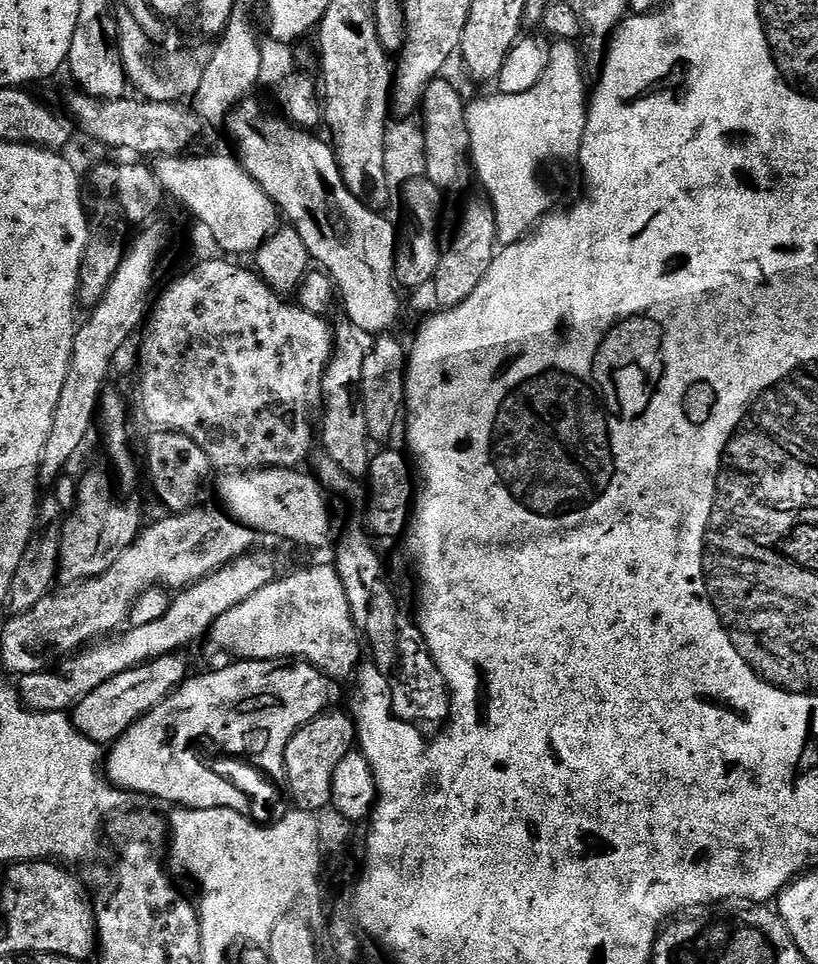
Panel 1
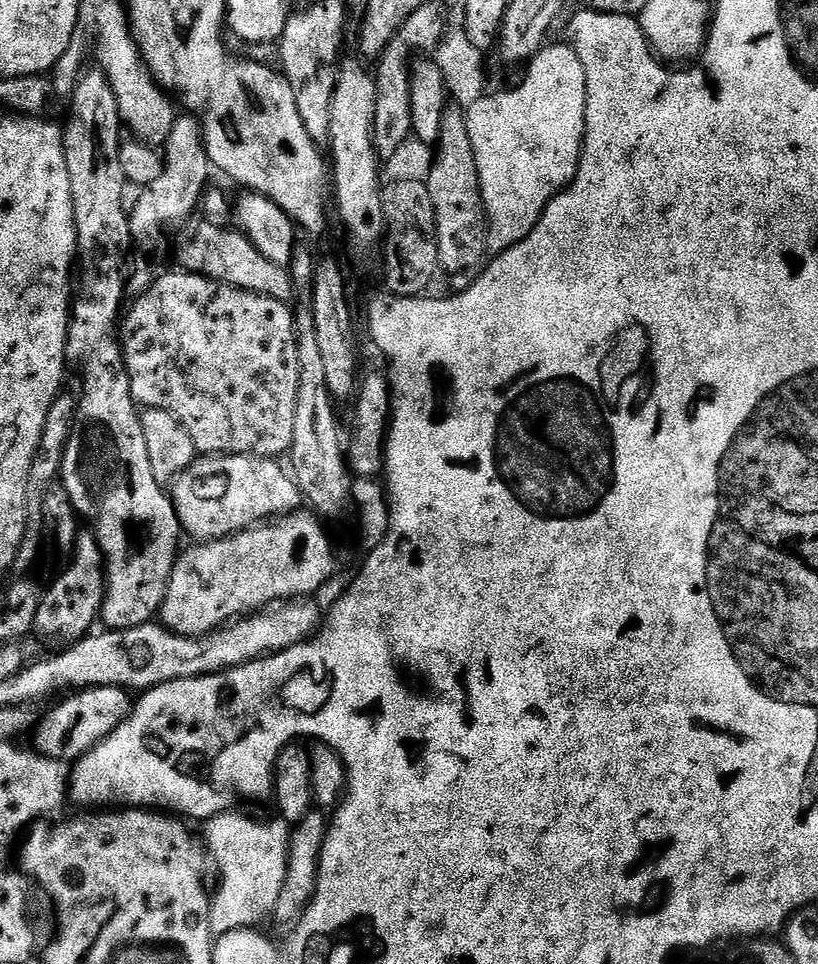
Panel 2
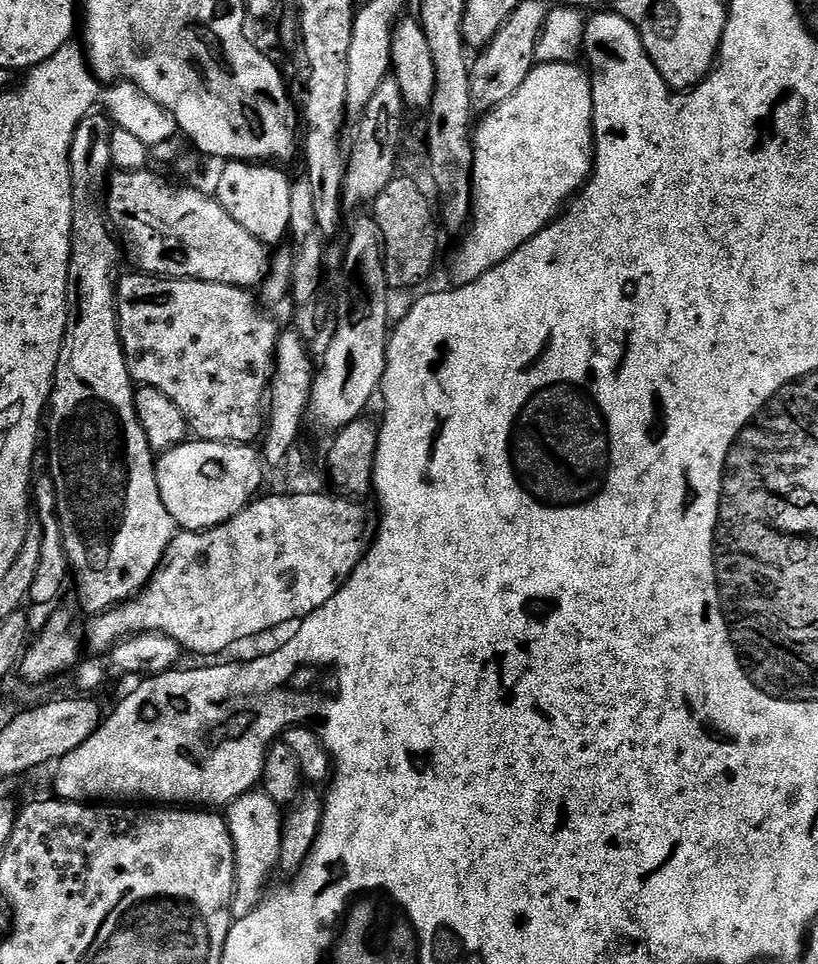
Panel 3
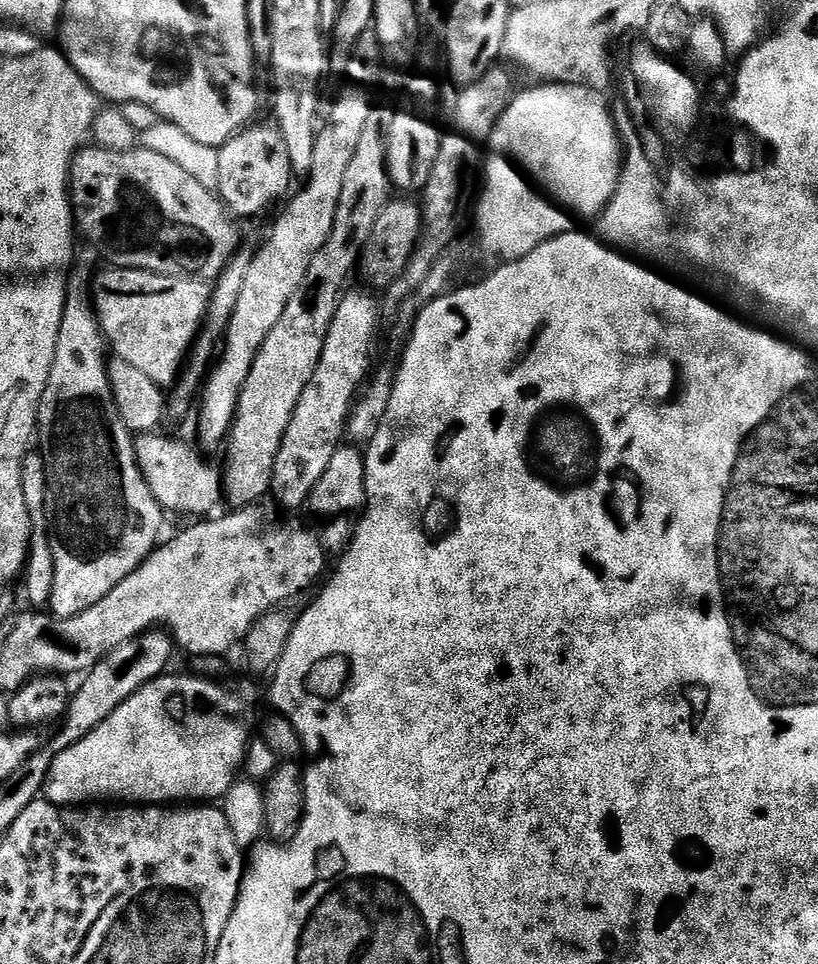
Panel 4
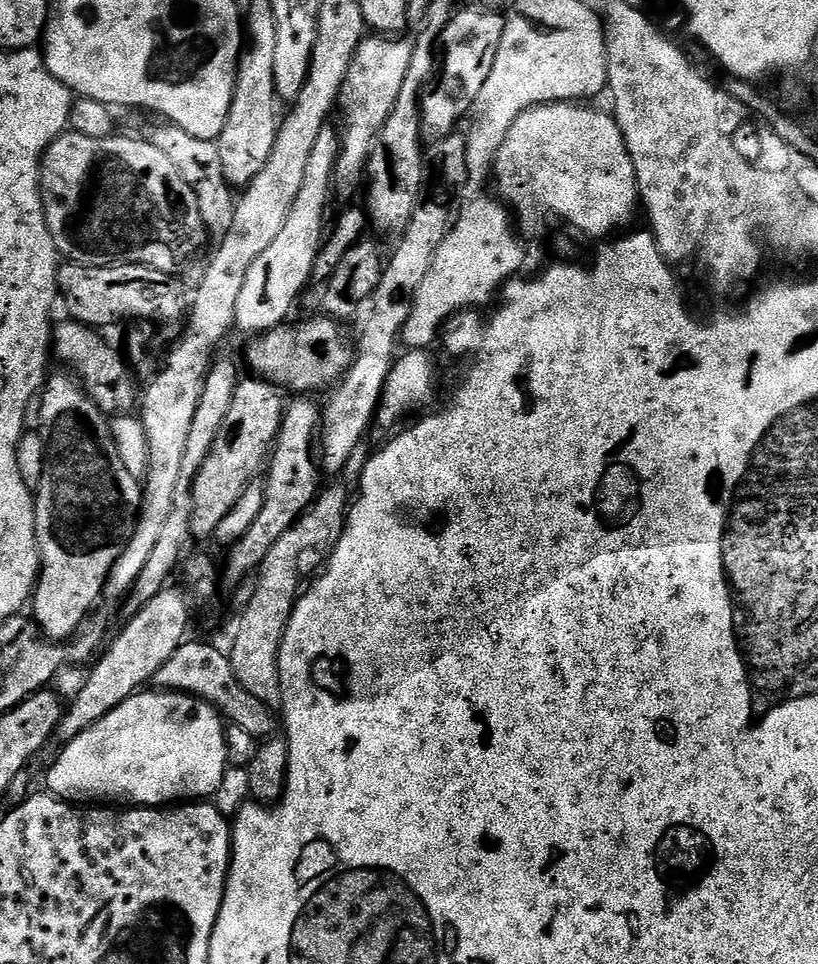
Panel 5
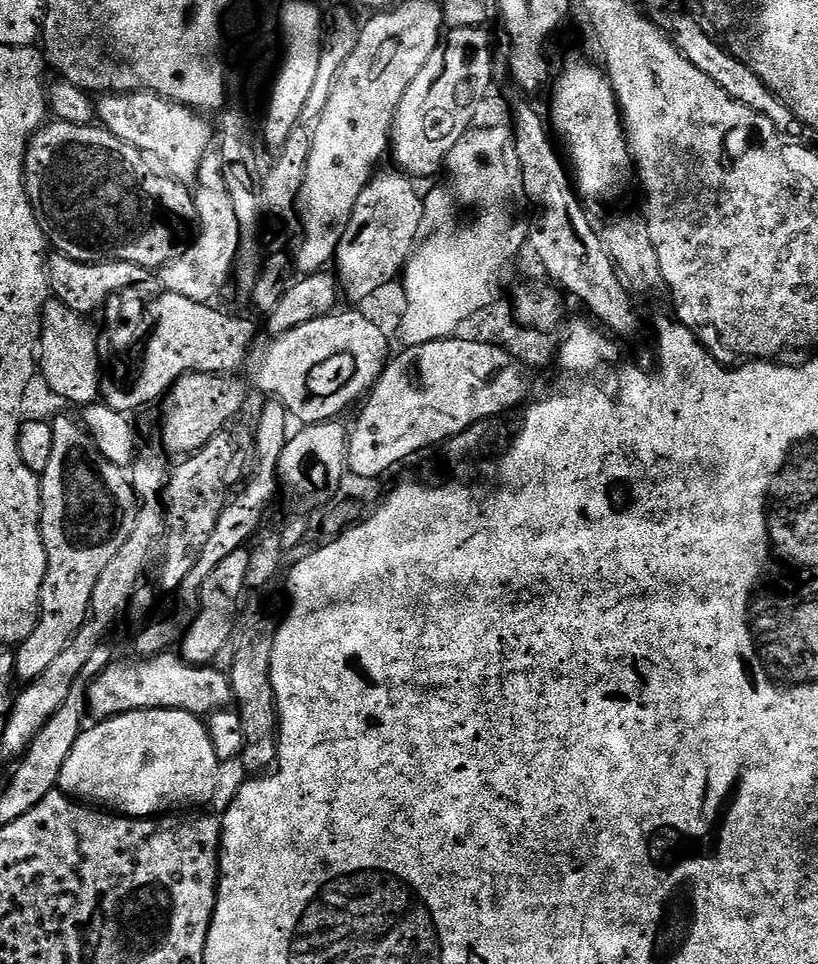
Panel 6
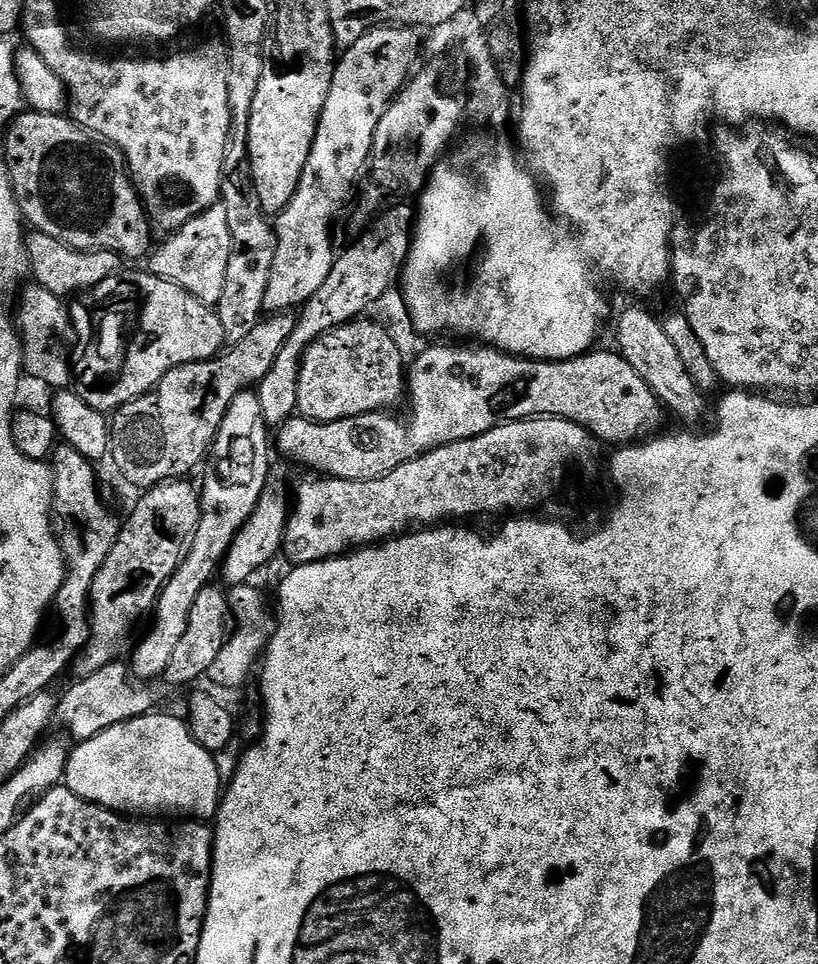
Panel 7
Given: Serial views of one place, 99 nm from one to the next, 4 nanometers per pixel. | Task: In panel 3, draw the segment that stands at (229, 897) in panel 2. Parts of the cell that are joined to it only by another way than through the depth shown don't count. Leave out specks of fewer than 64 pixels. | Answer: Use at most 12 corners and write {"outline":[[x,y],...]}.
{"outline":[[263,790],[227,805],[232,915],[260,905],[280,862],[282,808]]}

